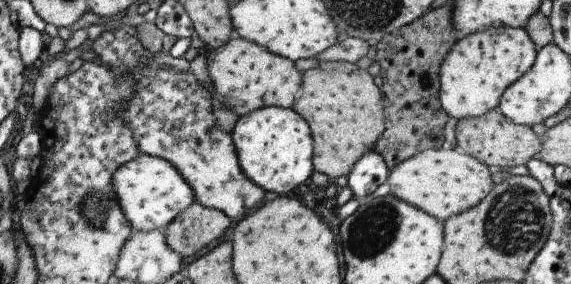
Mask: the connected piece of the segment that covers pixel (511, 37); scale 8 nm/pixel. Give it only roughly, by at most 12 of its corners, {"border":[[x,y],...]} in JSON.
{"border":[[523,28],[461,36],[438,69],[454,120],[495,110],[530,68]]}

